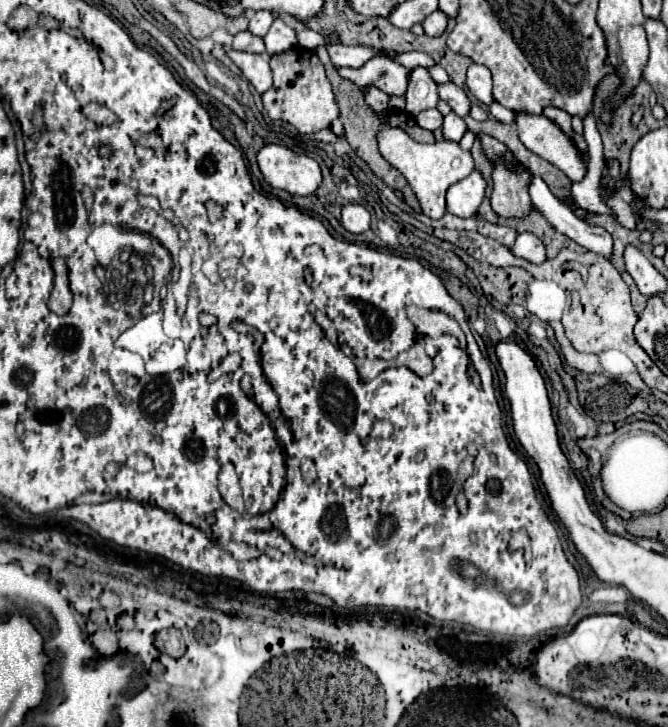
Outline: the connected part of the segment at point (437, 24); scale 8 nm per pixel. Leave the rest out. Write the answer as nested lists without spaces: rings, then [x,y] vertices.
[[[440,10],[432,12],[432,14],[422,22],[424,32],[426,32],[428,36],[442,36],[444,30],[446,30],[446,24],[448,24],[448,16],[446,16],[444,12],[440,12]]]

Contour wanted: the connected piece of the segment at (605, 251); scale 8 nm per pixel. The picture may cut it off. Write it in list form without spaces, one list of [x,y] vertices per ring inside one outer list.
[[[534,174],[532,182],[530,182],[530,198],[532,198],[532,204],[536,206],[536,210],[542,212],[546,216],[546,220],[560,234],[566,234],[576,244],[604,256],[606,260],[612,258],[612,252],[614,252],[612,236],[604,228],[592,226],[592,224],[584,222],[582,218],[578,218],[568,206],[564,206],[550,192],[550,188],[544,184],[544,180],[538,174]]]

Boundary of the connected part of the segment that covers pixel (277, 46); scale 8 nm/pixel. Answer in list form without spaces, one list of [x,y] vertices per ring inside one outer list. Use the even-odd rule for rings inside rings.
[[[276,18],[268,34],[264,36],[264,44],[266,44],[266,54],[276,56],[280,52],[288,52],[288,48],[296,48],[298,38],[296,32],[282,18]]]

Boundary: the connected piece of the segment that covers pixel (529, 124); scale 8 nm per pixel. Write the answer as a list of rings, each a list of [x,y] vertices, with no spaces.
[[[514,112],[518,138],[534,154],[542,156],[560,168],[572,182],[580,182],[586,174],[586,162],[576,150],[574,142],[546,116],[532,116],[528,112]]]

